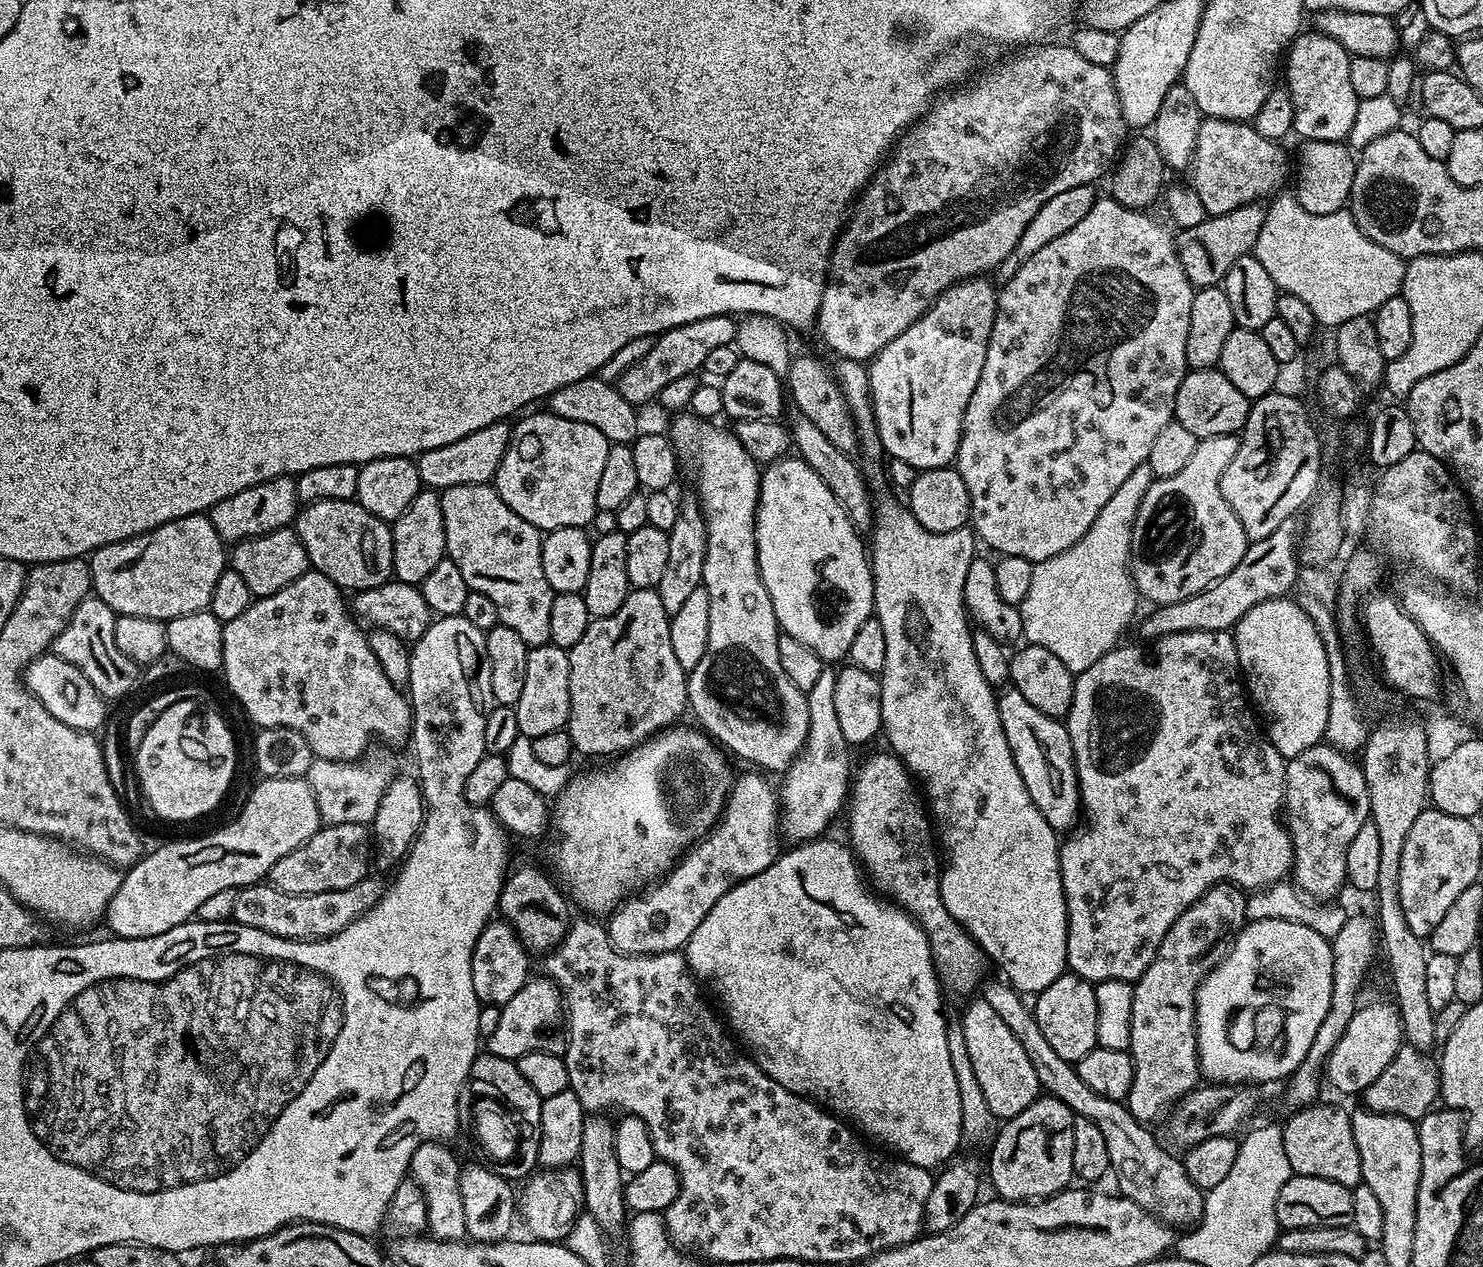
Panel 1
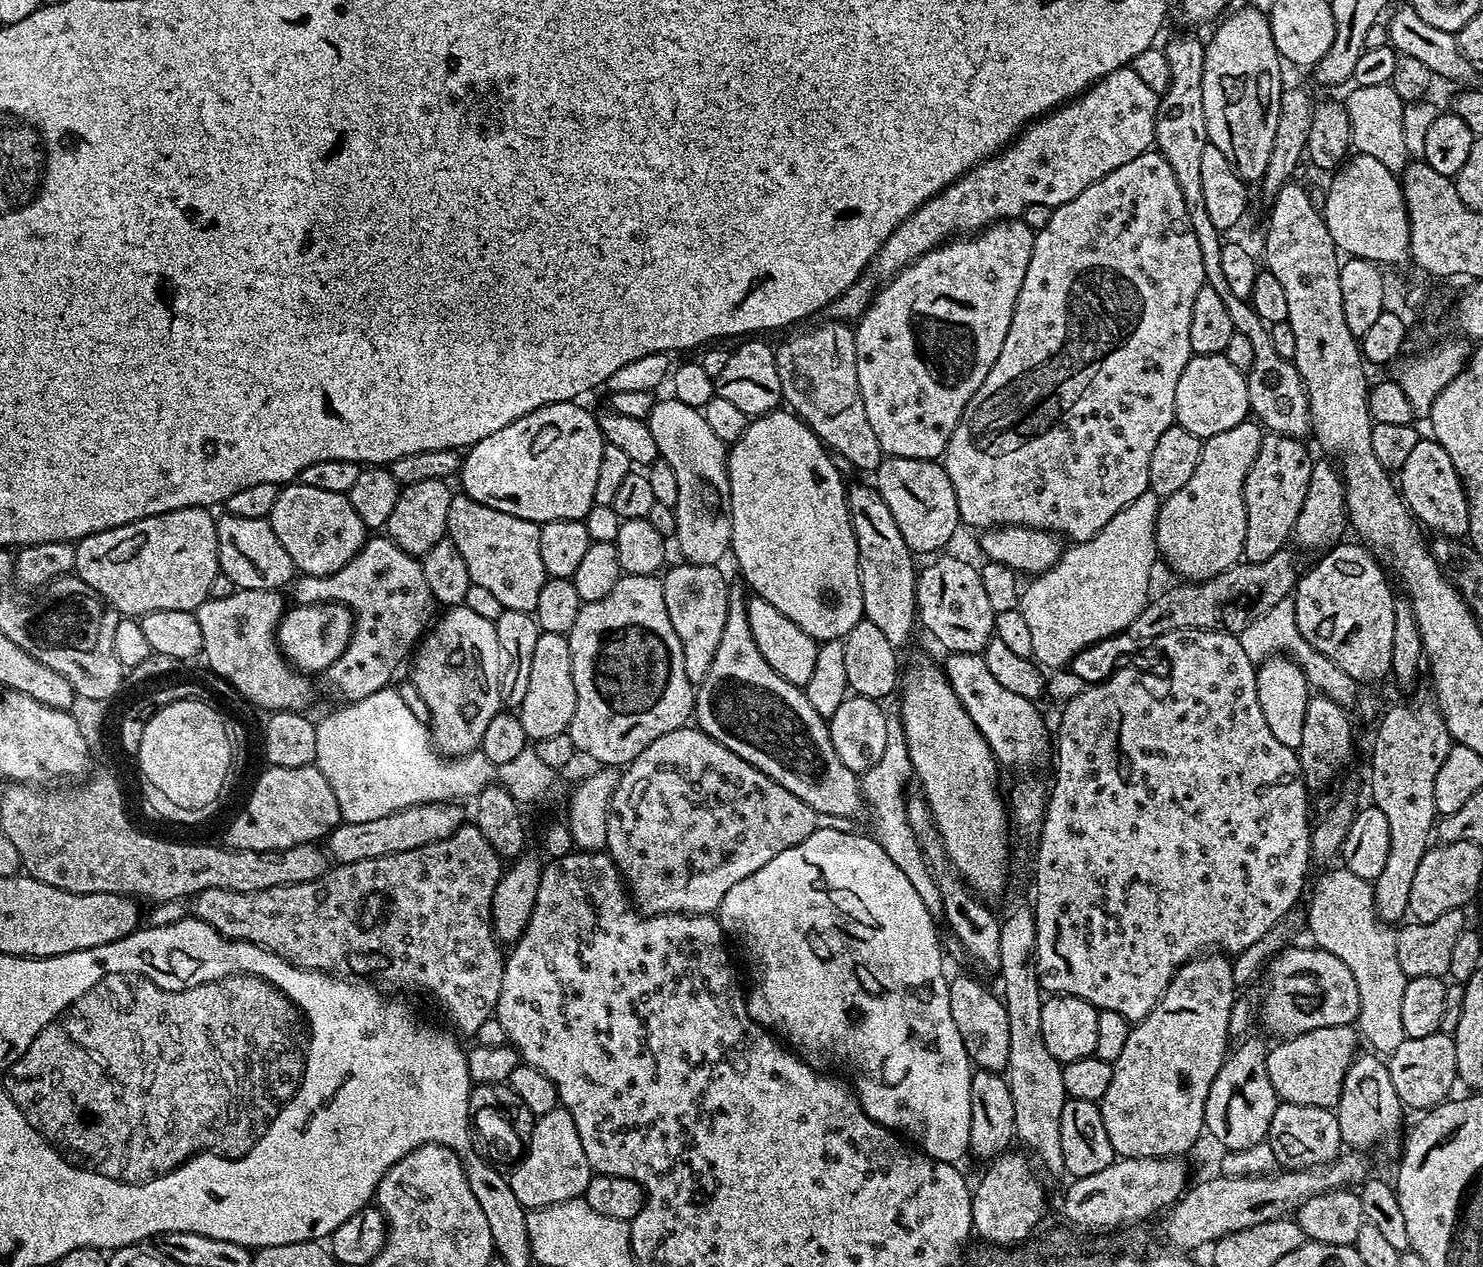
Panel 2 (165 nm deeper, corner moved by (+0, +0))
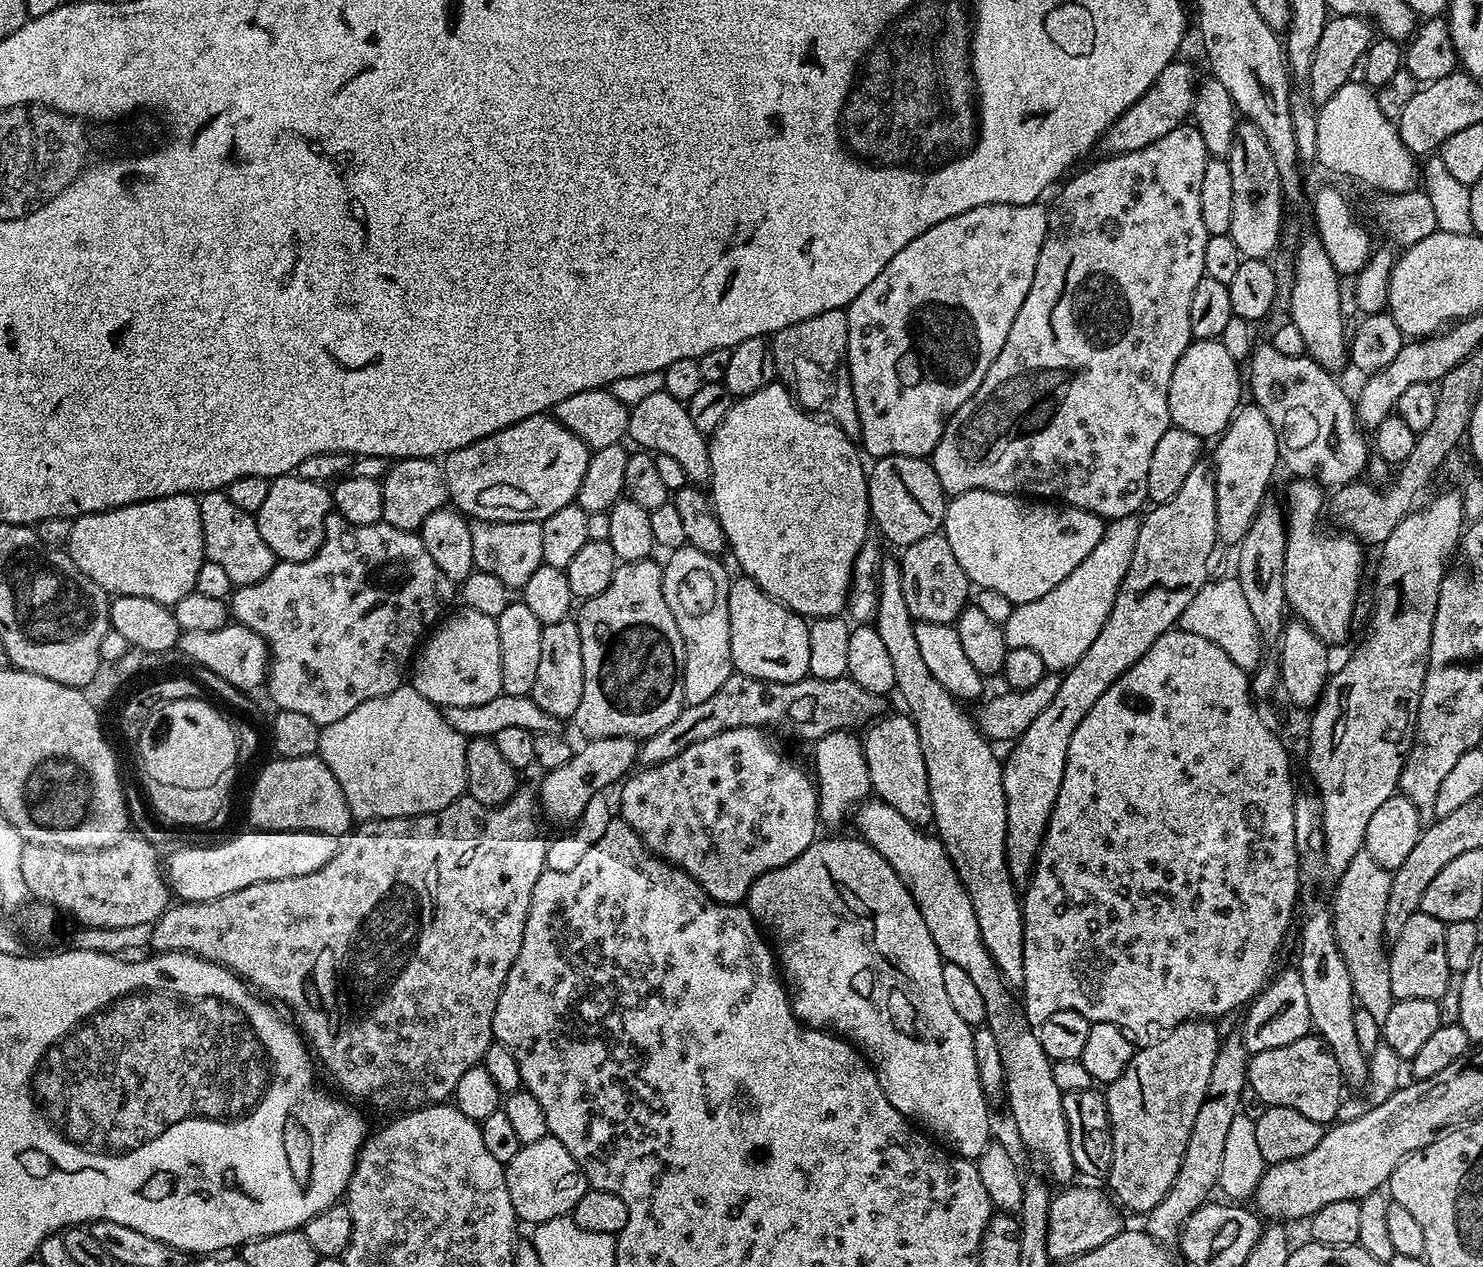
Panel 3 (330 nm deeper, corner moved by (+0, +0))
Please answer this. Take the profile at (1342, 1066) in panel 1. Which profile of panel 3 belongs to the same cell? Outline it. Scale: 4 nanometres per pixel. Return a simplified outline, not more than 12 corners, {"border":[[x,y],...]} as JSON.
{"border":[[1315,1034],[1248,1062],[1248,1088],[1325,1126],[1346,1088]]}

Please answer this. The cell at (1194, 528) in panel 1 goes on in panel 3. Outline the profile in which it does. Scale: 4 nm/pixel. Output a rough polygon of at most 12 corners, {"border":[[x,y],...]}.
{"border":[[1255,403],[1216,443],[1217,530],[1236,546],[1269,495],[1278,438]]}

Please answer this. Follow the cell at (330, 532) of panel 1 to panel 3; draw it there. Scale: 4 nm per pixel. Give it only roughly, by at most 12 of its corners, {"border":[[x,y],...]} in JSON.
{"border":[[277,476],[254,515],[277,561],[322,546],[324,484]]}

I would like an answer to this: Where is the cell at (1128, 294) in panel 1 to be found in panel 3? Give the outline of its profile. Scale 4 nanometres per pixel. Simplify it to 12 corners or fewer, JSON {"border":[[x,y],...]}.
{"border":[[1185,122],[1077,171],[930,463],[1148,500],[1205,276]]}

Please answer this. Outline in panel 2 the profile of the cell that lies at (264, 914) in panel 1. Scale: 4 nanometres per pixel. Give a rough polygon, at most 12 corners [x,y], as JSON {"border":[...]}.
{"border":[[445,840],[195,919],[299,968],[494,1016],[502,857]]}

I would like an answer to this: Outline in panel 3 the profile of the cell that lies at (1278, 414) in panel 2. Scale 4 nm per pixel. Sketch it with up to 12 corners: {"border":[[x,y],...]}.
{"border":[[1270,342],[1251,399],[1283,467],[1328,488],[1357,481],[1370,446],[1355,403],[1308,355]]}

